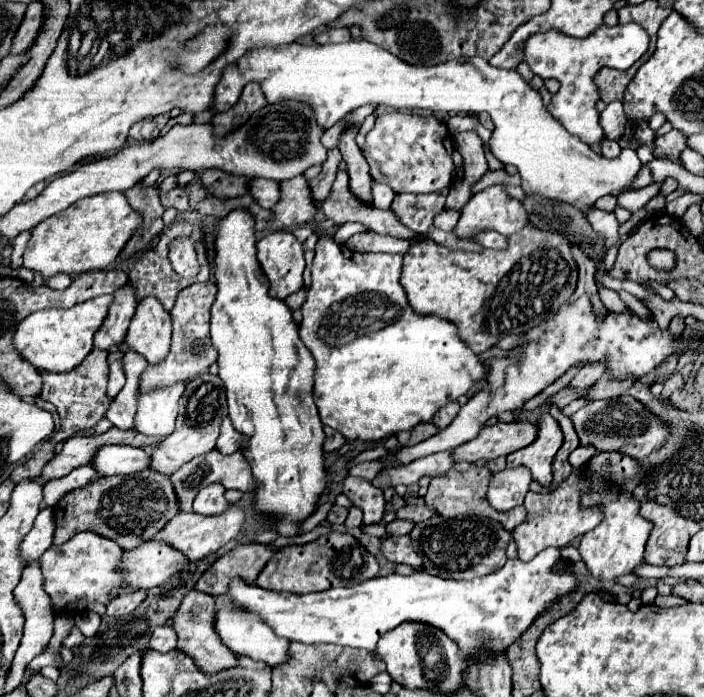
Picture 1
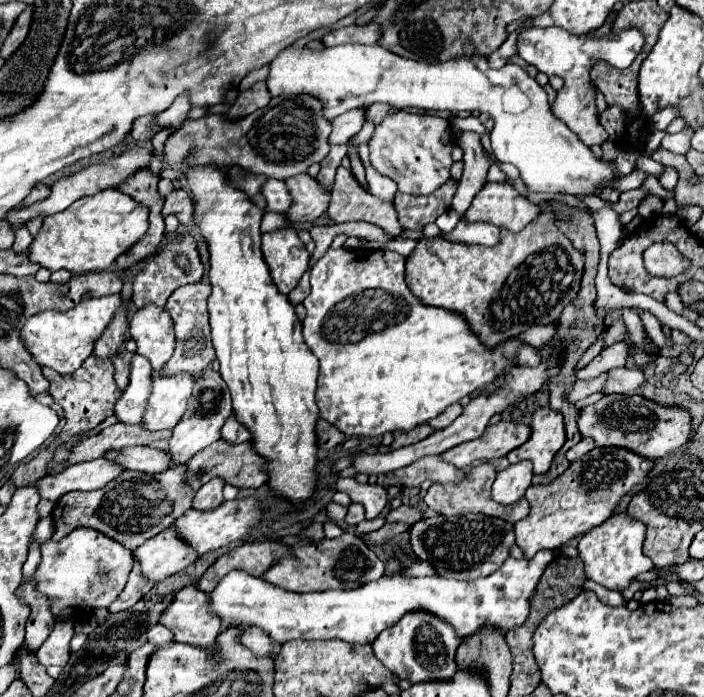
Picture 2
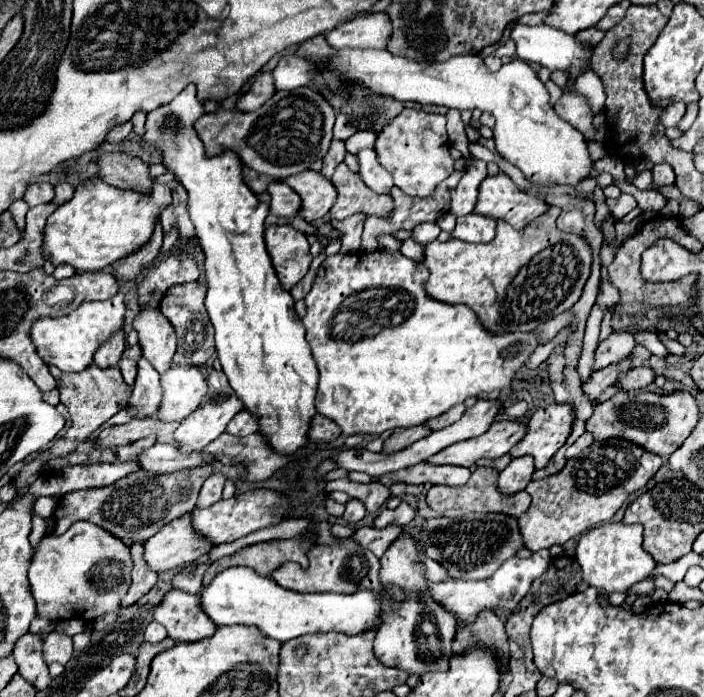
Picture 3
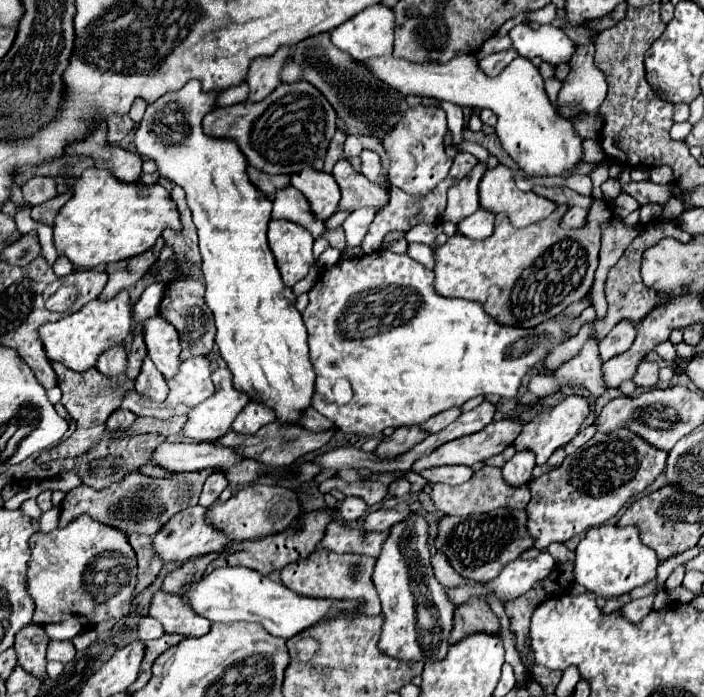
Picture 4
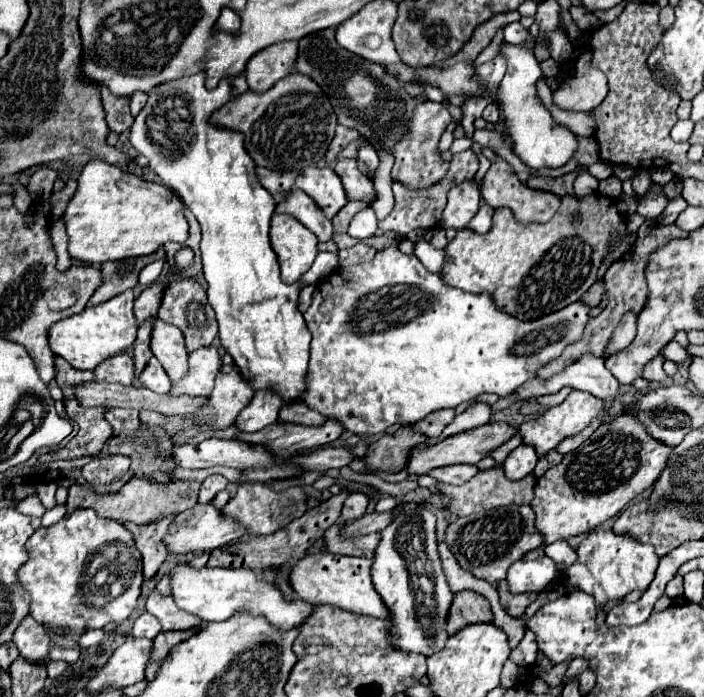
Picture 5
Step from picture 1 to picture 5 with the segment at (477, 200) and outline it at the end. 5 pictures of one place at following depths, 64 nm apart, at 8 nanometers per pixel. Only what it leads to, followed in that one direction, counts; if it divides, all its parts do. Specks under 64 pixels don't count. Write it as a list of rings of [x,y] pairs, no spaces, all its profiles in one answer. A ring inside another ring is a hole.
[[[496,154],[490,170],[486,172],[484,176],[484,182],[480,186],[480,192],[482,192],[482,198],[486,200],[486,204],[490,204],[492,208],[502,208],[502,206],[508,206],[516,220],[520,220],[522,224],[530,224],[530,222],[548,222],[554,212],[560,208],[562,204],[562,198],[552,194],[552,192],[546,192],[546,190],[534,190],[530,186],[526,186],[514,172],[514,168]]]

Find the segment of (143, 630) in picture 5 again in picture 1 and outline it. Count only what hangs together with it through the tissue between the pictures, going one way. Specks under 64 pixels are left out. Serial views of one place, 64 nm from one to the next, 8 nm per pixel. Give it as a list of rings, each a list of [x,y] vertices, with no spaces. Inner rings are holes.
[[[164,624],[160,628],[154,628],[152,638],[150,638],[150,648],[158,650],[158,652],[168,652],[176,648],[176,632]]]

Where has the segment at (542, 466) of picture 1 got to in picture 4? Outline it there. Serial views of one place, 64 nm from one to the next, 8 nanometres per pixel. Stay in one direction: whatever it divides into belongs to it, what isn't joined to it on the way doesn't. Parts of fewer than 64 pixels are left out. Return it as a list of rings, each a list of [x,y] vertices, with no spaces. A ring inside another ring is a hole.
[[[580,394],[568,396],[558,406],[542,410],[540,414],[536,414],[534,420],[530,420],[530,422],[526,422],[522,426],[522,432],[516,438],[516,442],[514,442],[516,444],[516,450],[532,450],[536,454],[536,464],[544,464],[556,448],[568,444],[578,434],[578,430],[584,424],[584,416],[588,416],[588,412],[590,412],[588,398],[584,398]]]

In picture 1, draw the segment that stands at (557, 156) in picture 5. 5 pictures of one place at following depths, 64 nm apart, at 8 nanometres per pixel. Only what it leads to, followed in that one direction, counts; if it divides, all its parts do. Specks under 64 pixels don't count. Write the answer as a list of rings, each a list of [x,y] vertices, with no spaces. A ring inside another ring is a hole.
[[[352,40],[344,44],[314,44],[304,46],[298,42],[284,44],[278,48],[260,48],[244,56],[236,66],[226,68],[220,84],[216,86],[216,98],[214,98],[214,110],[224,112],[232,108],[238,102],[238,96],[242,88],[248,82],[258,82],[264,90],[264,96],[268,102],[280,102],[280,100],[302,100],[312,106],[316,112],[316,120],[322,128],[330,128],[340,118],[344,118],[354,108],[360,108],[364,104],[386,104],[392,108],[428,108],[432,112],[488,112],[494,122],[494,132],[488,142],[492,154],[502,164],[514,164],[518,168],[518,174],[522,178],[522,190],[530,194],[540,194],[546,198],[564,200],[568,204],[574,204],[580,210],[588,210],[600,196],[614,194],[630,188],[632,178],[638,174],[642,162],[638,164],[636,150],[624,148],[618,158],[604,158],[600,154],[594,154],[588,144],[584,144],[578,136],[572,136],[544,106],[542,94],[534,90],[520,74],[518,70],[504,70],[490,66],[484,58],[460,58],[460,60],[448,60],[438,66],[418,66],[418,64],[404,64],[400,58],[392,56],[390,52],[384,52],[378,44],[366,42],[366,40]]]

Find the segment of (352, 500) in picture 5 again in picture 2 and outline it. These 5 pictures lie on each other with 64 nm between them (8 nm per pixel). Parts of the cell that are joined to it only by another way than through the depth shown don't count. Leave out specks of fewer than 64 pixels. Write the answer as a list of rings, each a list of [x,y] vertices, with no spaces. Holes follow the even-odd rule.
[[[352,502],[352,504],[348,506],[348,514],[346,514],[344,522],[346,522],[348,526],[356,526],[356,524],[362,522],[362,520],[364,520],[364,506]]]

